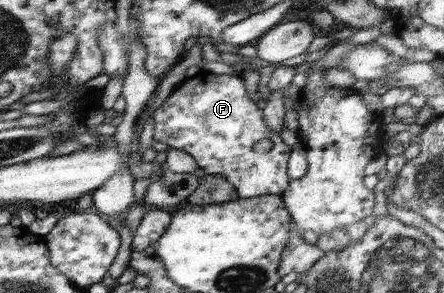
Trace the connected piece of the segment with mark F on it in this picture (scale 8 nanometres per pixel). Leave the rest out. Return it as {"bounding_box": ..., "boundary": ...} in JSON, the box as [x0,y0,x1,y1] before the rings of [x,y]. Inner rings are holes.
{"bounding_box":[153,70,291,198],"boundary":[[[201,70],[195,77],[188,77],[154,110],[153,120],[154,141],[187,152],[206,174],[222,175],[234,185],[239,198],[281,195],[290,184],[287,162],[291,147],[266,126],[262,110],[244,87],[243,77]],[[262,138],[274,143],[268,154],[253,149]]]}

